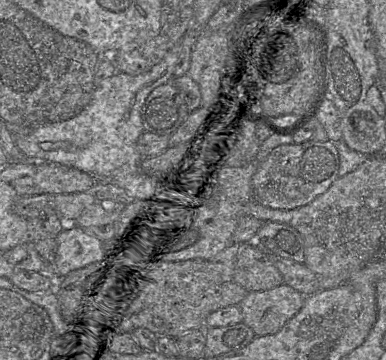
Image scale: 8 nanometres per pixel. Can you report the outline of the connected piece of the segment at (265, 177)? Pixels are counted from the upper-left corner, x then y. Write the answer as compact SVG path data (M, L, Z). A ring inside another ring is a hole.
M330 140L280 145L257 168L252 178L251 198L264 207L293 210L326 192L339 177L338 171L339 153L336 143Z

